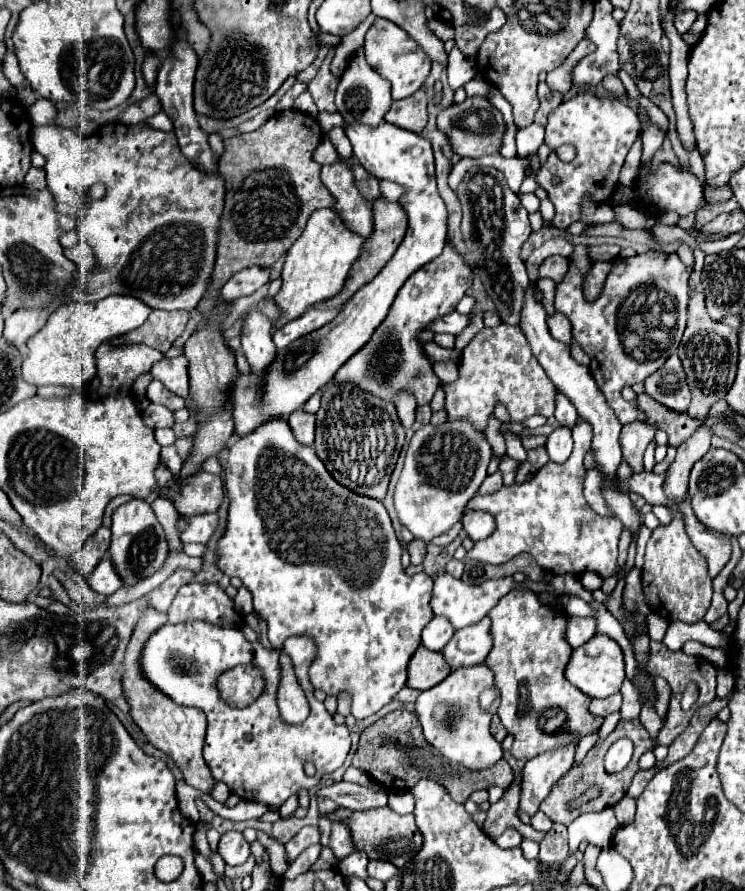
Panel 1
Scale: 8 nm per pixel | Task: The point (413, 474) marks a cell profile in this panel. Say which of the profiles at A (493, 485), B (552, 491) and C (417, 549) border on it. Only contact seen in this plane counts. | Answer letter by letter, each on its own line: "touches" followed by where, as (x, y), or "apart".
A: touches (481, 484)
B: touches (469, 500)
C: touches (422, 540)

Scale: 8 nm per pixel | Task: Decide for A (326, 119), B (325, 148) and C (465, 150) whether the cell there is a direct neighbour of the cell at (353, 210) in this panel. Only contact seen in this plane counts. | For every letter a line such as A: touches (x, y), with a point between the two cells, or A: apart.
A: touches (332, 128)
B: touches (336, 153)
C: apart

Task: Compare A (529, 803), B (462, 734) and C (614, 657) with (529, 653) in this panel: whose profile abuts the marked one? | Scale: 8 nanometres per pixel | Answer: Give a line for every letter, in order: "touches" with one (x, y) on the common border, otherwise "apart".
A: touches (553, 749)
B: touches (492, 672)
C: touches (570, 682)

